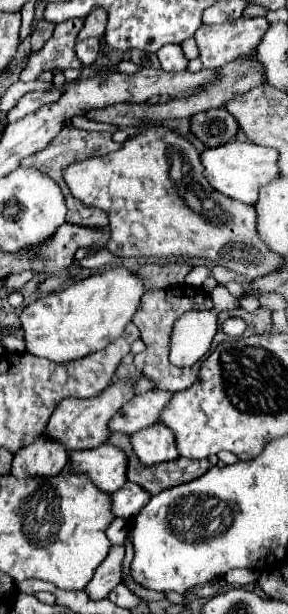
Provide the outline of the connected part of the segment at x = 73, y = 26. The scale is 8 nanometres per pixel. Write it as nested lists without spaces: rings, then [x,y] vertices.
[[[69,19],[55,27],[55,35],[45,43],[45,47],[29,57],[29,63],[21,71],[21,81],[33,81],[39,73],[47,69],[79,69],[83,67],[75,55],[75,39],[81,31],[85,19]]]

